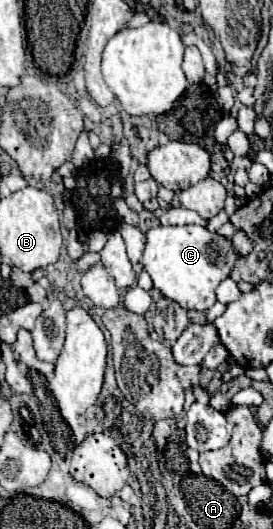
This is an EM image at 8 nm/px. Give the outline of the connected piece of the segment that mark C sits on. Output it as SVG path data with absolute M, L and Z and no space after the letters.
M161 225L149 229L141 259L145 271L153 279L153 289L157 289L163 297L179 303L181 307L195 311L207 311L215 303L215 289L225 277L229 277L235 261L237 253L233 251L231 241L219 237L217 233L209 233L199 225Z

